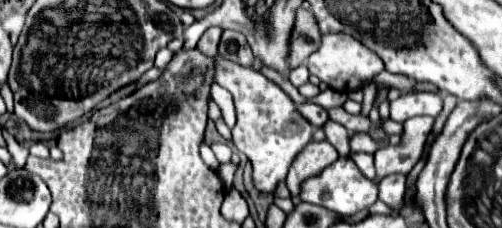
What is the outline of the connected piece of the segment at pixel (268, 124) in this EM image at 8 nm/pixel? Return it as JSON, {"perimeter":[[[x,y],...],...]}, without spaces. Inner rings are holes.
{"perimeter":[[[210,28],[198,42],[198,50],[214,60],[214,82],[226,88],[234,98],[238,122],[232,128],[232,140],[234,146],[242,154],[246,154],[246,158],[254,166],[254,186],[260,192],[274,192],[278,182],[286,180],[290,164],[312,140],[314,128],[308,126],[308,122],[304,122],[300,114],[296,114],[296,104],[290,100],[290,96],[274,82],[270,82],[264,74],[252,68],[238,66],[236,62],[228,62],[226,58],[216,58],[220,34],[220,28]]]}

